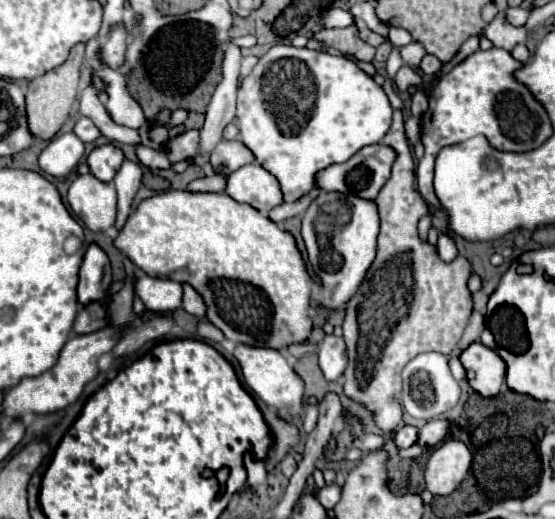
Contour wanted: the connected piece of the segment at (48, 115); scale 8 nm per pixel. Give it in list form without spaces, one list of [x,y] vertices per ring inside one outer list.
[[[79,43],[73,47],[69,59],[63,65],[55,67],[53,71],[29,83],[27,97],[25,97],[27,99],[27,127],[33,139],[39,139],[39,141],[53,139],[55,133],[63,127],[63,123],[69,119],[71,109],[77,101],[77,93],[79,93],[79,71],[83,65],[83,57],[85,57],[85,45]]]

